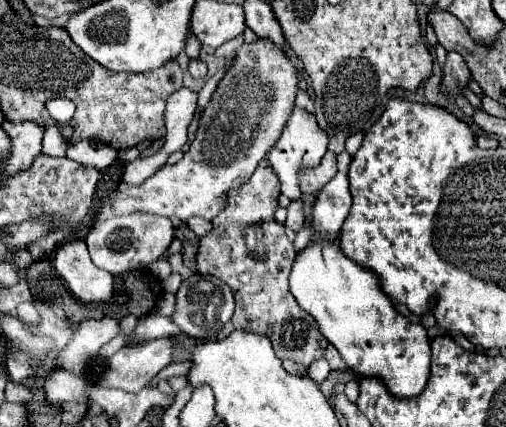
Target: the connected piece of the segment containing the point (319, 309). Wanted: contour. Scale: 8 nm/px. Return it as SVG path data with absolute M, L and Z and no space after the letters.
M322 241L306 247L294 261L290 291L298 305L320 325L346 367L358 377L376 377L398 399L416 397L430 377L430 337L424 325L410 323L378 287L378 281L342 255L340 241Z

